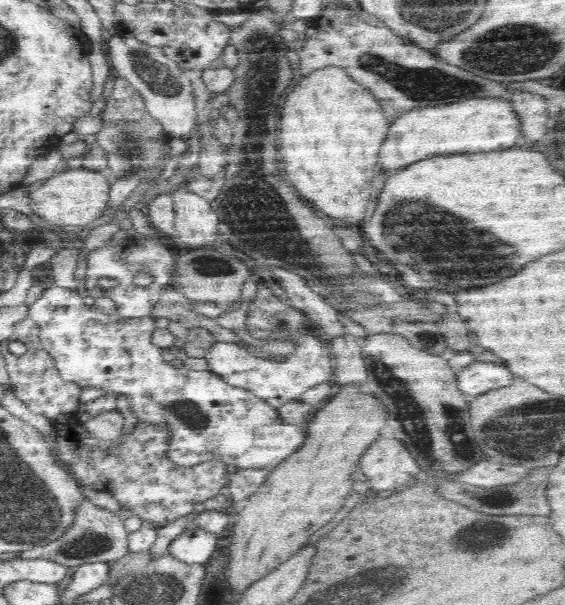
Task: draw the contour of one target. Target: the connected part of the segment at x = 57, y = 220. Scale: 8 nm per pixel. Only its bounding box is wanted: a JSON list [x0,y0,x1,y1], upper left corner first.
[31,166,111,231]

